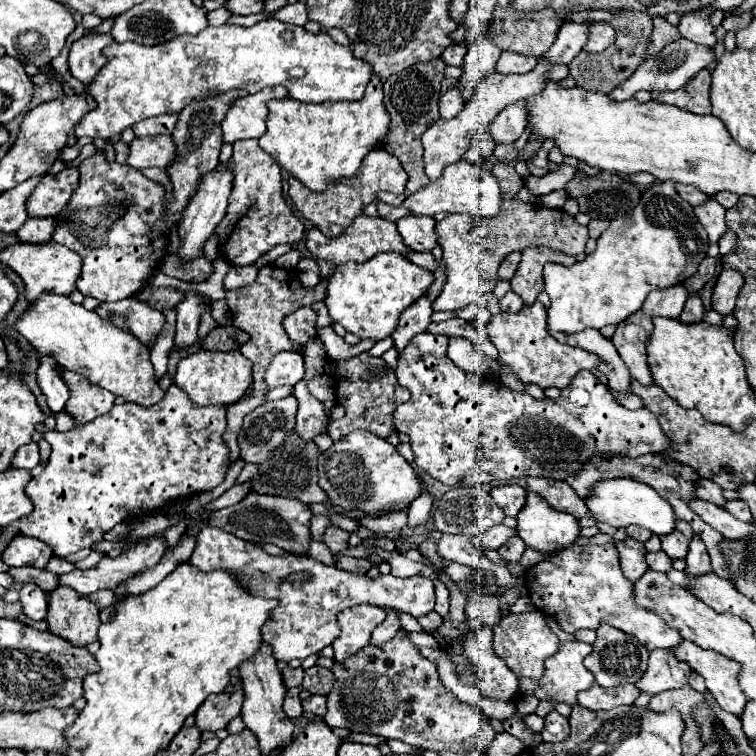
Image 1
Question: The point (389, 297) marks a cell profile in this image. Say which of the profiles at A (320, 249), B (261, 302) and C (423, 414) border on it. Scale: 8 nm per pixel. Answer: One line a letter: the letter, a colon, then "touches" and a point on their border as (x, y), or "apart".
A: touches (372, 257)
B: touches (325, 288)
C: apart

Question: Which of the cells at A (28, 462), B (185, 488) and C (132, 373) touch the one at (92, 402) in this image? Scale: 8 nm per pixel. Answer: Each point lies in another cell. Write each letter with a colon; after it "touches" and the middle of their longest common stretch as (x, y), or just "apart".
A: apart
B: touches (95, 417)
C: touches (89, 380)

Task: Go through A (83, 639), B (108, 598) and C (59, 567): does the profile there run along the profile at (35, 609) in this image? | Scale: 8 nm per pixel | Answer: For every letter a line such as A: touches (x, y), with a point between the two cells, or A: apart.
A: touches (47, 605)
B: apart
C: apart

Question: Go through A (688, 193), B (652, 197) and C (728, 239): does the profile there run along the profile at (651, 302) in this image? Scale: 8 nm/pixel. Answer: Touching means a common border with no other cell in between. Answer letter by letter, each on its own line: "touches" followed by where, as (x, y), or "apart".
A: apart
B: touches (658, 289)
C: apart

